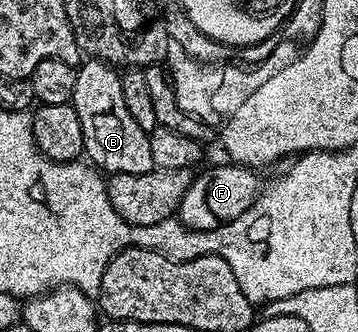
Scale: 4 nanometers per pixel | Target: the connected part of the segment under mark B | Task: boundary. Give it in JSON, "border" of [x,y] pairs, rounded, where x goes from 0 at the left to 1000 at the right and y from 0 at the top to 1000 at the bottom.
{"border":[[[237,178],[212,205],[207,283],[196,307],[218,343],[218,367],[229,367],[235,458],[271,509],[302,524],[408,524],[427,515],[413,401],[374,367],[374,355],[363,355],[363,331],[352,331],[352,307],[341,295],[335,217],[316,196],[293,193],[288,181]]]}

